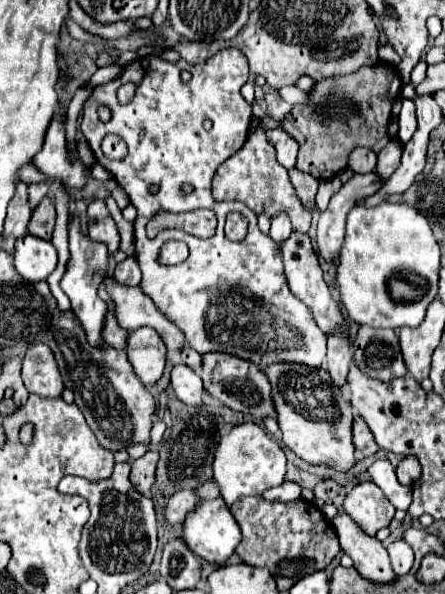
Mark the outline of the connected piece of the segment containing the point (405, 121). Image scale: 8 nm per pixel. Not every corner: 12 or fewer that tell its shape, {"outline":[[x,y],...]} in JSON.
{"outline":[[402,99],[398,139],[402,143],[418,127],[412,99]]}

